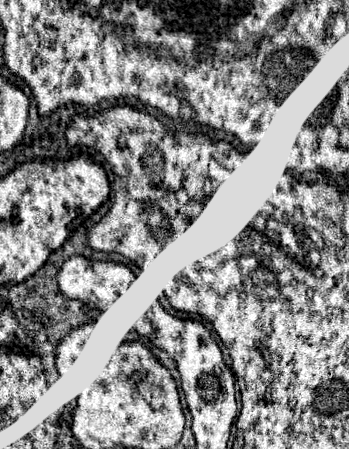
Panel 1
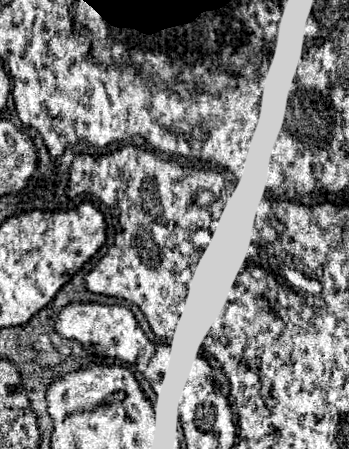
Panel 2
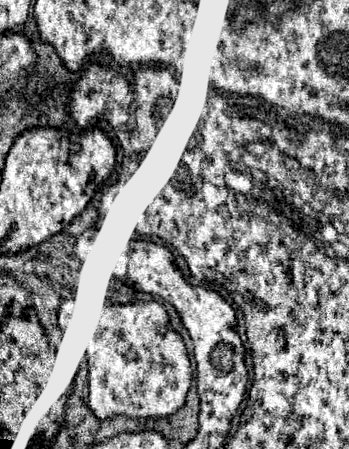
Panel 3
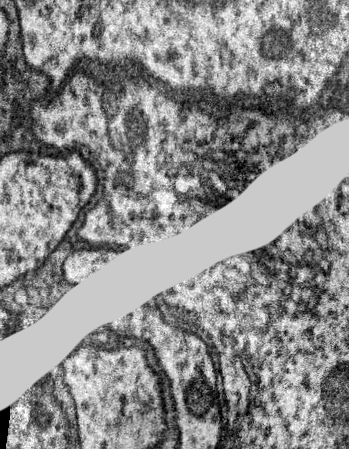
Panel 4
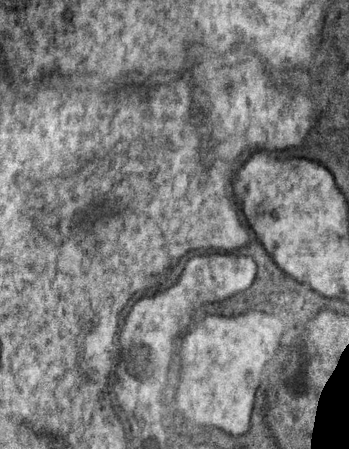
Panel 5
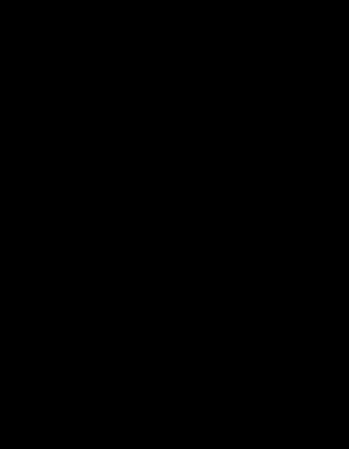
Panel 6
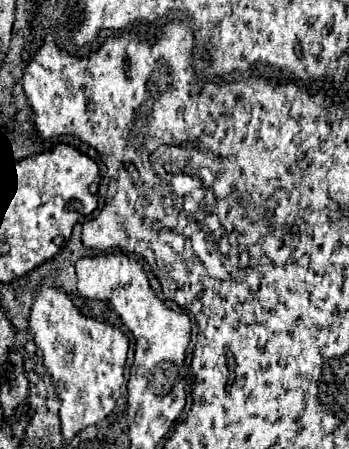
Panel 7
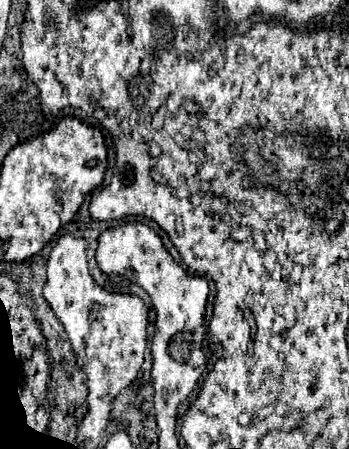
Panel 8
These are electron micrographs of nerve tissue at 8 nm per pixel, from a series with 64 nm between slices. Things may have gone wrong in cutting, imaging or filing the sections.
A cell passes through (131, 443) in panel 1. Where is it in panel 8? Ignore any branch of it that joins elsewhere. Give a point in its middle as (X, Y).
(108, 331)

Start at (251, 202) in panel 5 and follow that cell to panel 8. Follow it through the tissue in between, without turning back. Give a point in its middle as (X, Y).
(42, 183)

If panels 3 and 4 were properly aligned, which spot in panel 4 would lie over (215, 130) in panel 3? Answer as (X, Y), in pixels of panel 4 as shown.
(168, 136)

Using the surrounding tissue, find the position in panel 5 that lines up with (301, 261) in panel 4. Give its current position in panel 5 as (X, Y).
(47, 209)

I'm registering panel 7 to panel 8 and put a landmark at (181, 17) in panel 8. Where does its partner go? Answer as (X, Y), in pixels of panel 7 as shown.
(181, 52)

